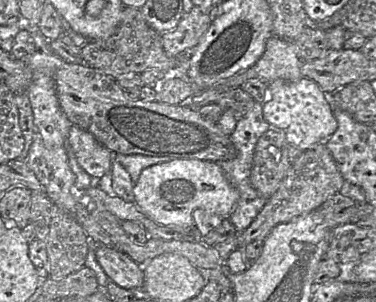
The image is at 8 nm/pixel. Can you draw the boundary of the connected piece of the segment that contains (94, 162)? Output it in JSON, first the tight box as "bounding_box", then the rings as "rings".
{"bounding_box":[68,124,113,178],"rings":[[[72,124],[68,141],[79,166],[91,177],[100,178],[110,172],[113,153],[91,133]]]}

